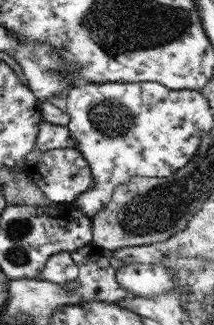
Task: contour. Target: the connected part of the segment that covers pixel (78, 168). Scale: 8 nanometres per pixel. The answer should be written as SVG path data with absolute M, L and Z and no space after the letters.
M70 146L45 151L35 149L27 156L26 166L22 168L22 172L34 181L52 204L73 204L76 198L80 198L80 194L93 187L89 164L76 148Z

